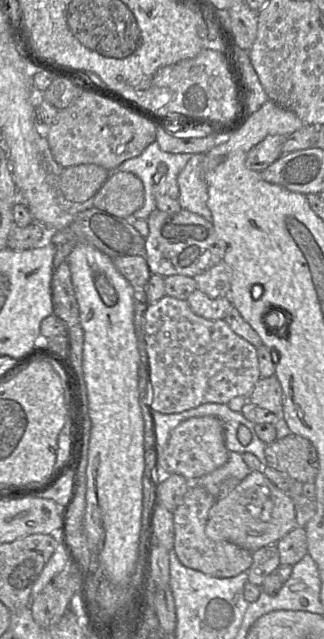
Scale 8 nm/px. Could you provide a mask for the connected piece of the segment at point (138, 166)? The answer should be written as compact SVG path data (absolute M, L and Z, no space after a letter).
M157 141L151 143L139 156L124 161L117 171L135 174L144 185L144 205L134 212L133 219L148 219L156 207L156 198L167 195L179 197L177 178L193 154L169 153L160 149Z

